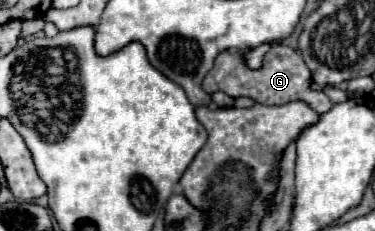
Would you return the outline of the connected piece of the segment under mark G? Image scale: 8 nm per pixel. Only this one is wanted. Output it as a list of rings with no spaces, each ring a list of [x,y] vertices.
[[[272,44],[270,52],[264,56],[264,64],[260,70],[250,70],[238,52],[230,52],[230,50],[220,52],[214,62],[214,68],[204,78],[202,88],[208,94],[222,90],[224,94],[228,94],[232,98],[248,96],[248,98],[254,98],[256,102],[266,104],[266,106],[280,106],[280,104],[292,102],[292,100],[304,100],[318,114],[324,114],[332,108],[332,100],[324,92],[310,90],[310,80],[306,78],[306,64],[304,64],[300,52],[292,50],[284,44]]]

